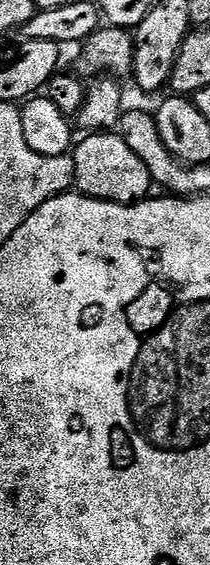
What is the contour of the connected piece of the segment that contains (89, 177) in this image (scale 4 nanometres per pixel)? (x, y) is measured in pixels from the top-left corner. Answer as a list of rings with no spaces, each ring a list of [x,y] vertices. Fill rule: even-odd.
[[[102,130],[84,138],[86,140],[76,141],[71,152],[75,166],[73,183],[76,191],[83,196],[106,200],[112,204],[135,204],[150,195],[149,188],[154,187],[151,174],[147,166],[143,166],[143,162],[131,151],[131,146],[123,142],[121,135],[113,130]]]

